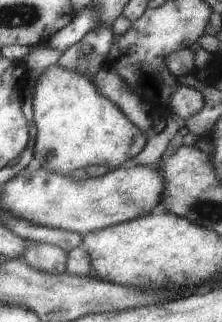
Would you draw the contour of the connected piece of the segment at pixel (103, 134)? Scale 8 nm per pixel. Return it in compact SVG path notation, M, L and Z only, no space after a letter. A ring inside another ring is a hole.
M54 63L40 72L34 86L33 110L32 121L36 124L37 130L33 157L40 162L40 169L54 174L68 175L76 169L90 165L106 167L109 171L117 169L122 162L137 156L148 140L144 132L128 120L121 108L98 92L91 78L68 70L60 64Z

